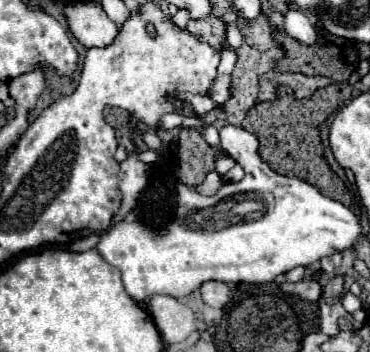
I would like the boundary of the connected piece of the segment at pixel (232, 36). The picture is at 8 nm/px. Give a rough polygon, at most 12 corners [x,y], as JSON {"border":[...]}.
{"border":[[227,26],[227,44],[237,50],[243,42],[239,28]]}

